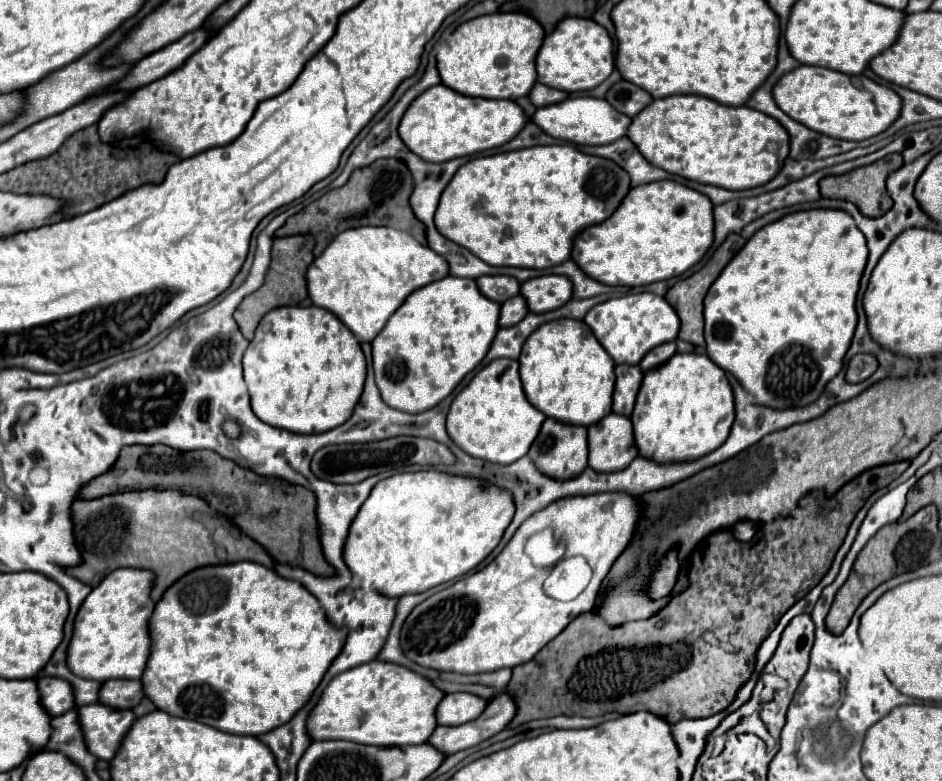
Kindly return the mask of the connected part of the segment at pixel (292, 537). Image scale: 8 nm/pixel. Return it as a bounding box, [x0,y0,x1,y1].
[79,446,335,576]

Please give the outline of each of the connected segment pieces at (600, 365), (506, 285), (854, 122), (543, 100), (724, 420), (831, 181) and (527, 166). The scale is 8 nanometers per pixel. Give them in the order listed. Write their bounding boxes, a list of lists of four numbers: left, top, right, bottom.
[[519,318,615,426],[475,276,519,304],[773,66,901,140],[529,84,567,108],[631,352,735,462],[819,154,903,218],[435,144,629,270]]

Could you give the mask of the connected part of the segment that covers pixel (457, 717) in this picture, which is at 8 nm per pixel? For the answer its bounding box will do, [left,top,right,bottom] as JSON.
[437,692,487,726]

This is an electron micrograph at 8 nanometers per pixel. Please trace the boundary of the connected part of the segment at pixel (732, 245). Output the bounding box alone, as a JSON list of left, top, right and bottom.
[665,234,745,346]

